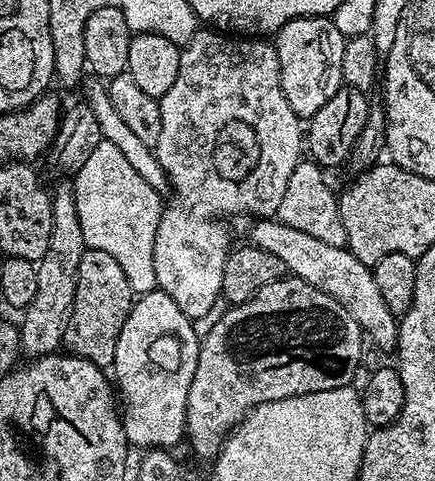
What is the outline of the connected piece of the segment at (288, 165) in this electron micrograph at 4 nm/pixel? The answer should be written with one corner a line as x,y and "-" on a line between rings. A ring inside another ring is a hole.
210,27
199,28
192,39
181,46
180,71
176,75
176,83
168,90
158,103
160,107
160,135
156,142
156,154
161,167
167,173
169,188
172,196
162,211
162,222
156,233
156,247
154,248
154,278
158,281
158,288
165,291
184,311
184,315
197,319
214,313
214,304
222,297
224,283
224,263
228,263
228,255
232,248
230,233
221,217
238,217
241,213
251,213
254,219
273,218
280,207
280,199
284,199
284,190
288,187
288,179
292,179
292,171
296,171
298,162
304,157
304,125
294,114
292,107
288,107
288,99
284,99
284,91
280,83
280,59
278,50
266,39
243,39
238,35
227,35
222,31
215,31

